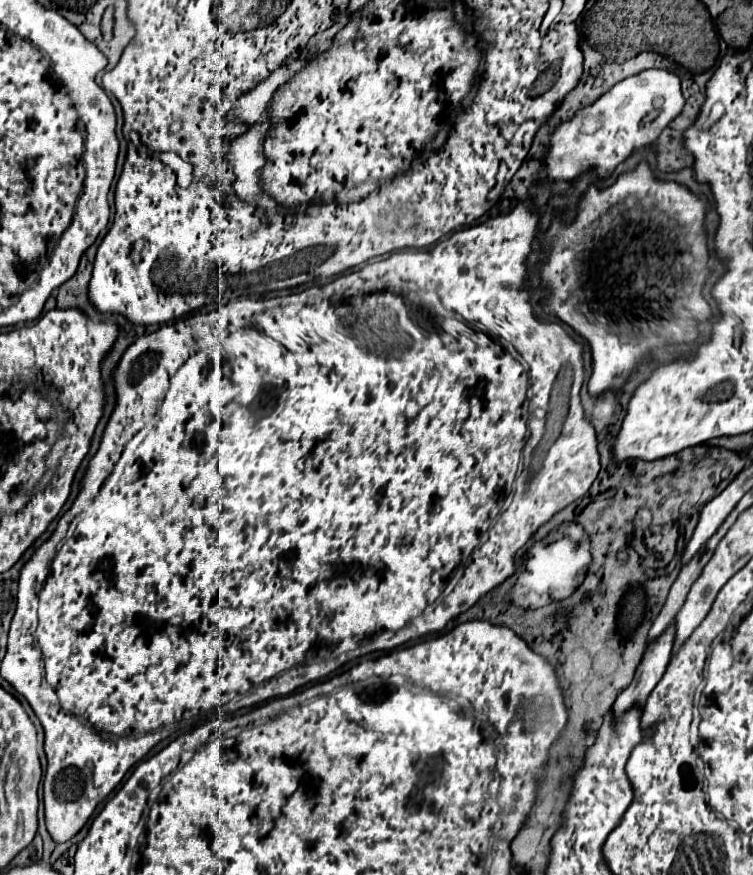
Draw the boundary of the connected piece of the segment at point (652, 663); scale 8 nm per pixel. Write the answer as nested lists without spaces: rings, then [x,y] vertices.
[[[669,623],[669,631],[665,631],[665,635],[661,635],[661,639],[653,643],[653,647],[647,645],[643,659],[635,669],[633,681],[625,691],[619,693],[617,701],[613,703],[613,711],[617,711],[617,715],[633,707],[633,703],[639,703],[641,707],[645,705],[647,695],[653,691],[653,687],[657,685],[657,681],[663,677],[667,669],[671,649],[673,649],[673,623]]]

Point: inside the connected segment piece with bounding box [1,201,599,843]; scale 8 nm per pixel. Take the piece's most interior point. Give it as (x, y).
(287, 459)

